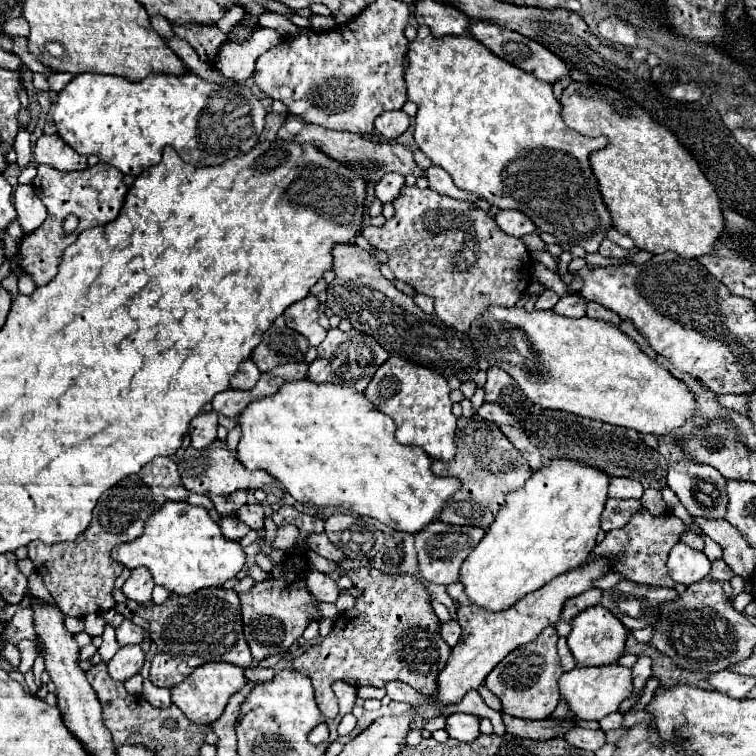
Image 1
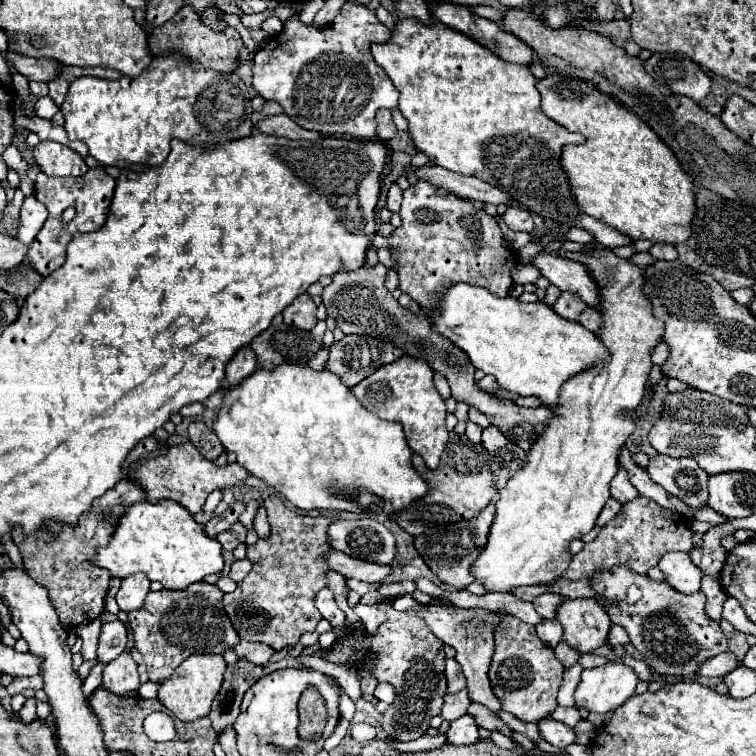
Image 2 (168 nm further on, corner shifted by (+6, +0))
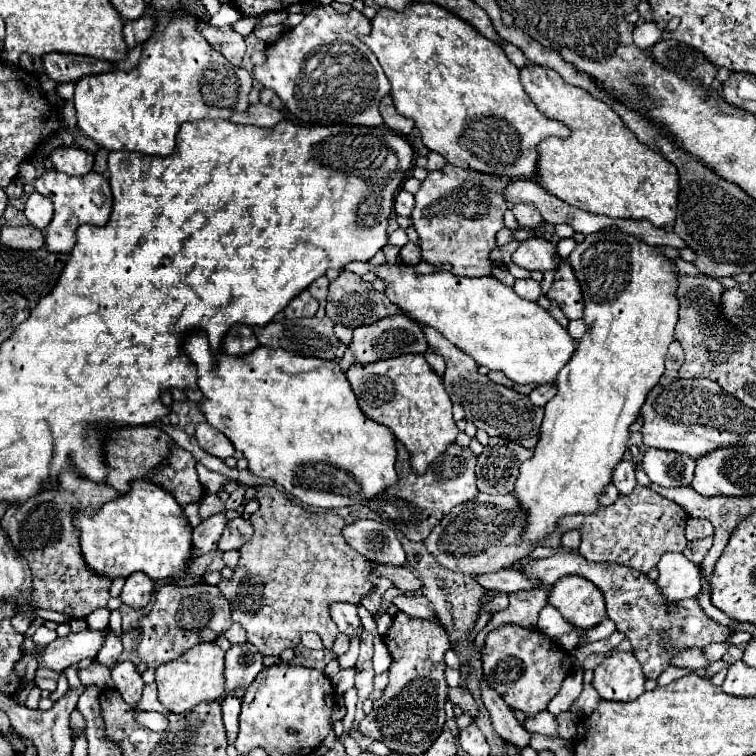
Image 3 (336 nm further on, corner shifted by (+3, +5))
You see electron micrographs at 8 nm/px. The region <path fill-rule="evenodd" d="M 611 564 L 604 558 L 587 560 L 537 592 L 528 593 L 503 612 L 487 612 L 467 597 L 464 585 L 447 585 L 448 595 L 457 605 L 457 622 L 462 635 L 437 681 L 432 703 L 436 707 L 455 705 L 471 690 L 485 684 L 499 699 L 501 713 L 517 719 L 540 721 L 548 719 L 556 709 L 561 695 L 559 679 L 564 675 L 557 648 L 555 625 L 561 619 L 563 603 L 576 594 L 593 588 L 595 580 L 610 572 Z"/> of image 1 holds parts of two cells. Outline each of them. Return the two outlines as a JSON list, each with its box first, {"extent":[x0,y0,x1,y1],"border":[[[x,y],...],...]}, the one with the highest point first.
[{"extent":[432,558,611,707],"border":[[[604,558],[587,560],[581,567],[576,567],[563,576],[556,577],[551,584],[544,585],[537,592],[528,593],[523,600],[516,601],[512,608],[503,612],[487,612],[477,607],[467,597],[464,585],[454,583],[447,585],[448,595],[457,605],[457,622],[462,635],[456,647],[452,648],[450,657],[437,681],[437,692],[432,703],[436,707],[455,705],[471,690],[477,690],[485,684],[486,676],[502,661],[508,653],[517,647],[531,643],[546,627],[555,626],[561,619],[563,603],[576,594],[593,588],[595,580],[610,572],[611,564]]]},{"extent":[485,626,565,721],"border":[[[554,626],[544,628],[534,641],[508,653],[486,676],[485,686],[499,699],[501,713],[529,721],[551,717],[561,699],[559,679],[565,672],[560,664],[558,638]]]}]

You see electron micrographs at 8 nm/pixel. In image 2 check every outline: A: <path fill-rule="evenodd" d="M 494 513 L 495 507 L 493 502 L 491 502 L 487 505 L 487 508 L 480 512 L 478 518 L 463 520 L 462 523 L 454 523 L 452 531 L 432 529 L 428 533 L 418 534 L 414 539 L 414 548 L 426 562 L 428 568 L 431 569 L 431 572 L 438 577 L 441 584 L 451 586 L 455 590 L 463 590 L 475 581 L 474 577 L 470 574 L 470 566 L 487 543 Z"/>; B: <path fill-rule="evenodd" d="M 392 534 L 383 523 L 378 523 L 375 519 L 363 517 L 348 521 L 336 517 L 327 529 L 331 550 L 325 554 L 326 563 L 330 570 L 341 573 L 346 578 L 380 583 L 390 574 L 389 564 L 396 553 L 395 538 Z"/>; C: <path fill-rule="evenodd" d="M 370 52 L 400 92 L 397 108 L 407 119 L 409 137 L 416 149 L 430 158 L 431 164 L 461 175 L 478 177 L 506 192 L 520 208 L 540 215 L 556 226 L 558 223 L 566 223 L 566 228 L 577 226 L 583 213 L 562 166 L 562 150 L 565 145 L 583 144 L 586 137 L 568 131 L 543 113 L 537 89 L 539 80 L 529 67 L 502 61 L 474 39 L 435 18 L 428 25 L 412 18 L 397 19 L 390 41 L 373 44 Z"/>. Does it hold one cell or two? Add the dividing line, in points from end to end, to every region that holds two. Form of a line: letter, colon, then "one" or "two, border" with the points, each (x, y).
A: one
B: two, border (331, 549), (334, 548), (357, 558), (388, 565)
C: one

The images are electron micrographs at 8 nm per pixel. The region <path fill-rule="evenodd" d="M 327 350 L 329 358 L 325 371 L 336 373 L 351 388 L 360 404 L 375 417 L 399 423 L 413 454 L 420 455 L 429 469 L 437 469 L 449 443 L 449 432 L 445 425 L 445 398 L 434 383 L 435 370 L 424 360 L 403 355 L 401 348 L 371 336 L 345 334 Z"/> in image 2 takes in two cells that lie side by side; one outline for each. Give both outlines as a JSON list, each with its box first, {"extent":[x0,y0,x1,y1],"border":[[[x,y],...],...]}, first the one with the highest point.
[{"extent":[325,334,403,388],"border":[[[345,334],[344,338],[332,343],[327,350],[329,358],[325,363],[325,371],[336,373],[349,388],[358,385],[360,381],[366,379],[368,375],[374,373],[382,365],[393,363],[403,356],[402,349],[389,342],[382,342],[379,339],[373,339],[371,336],[355,334]]]},{"extent":[351,355,449,469],"border":[[[403,355],[393,363],[382,365],[358,385],[351,387],[353,395],[367,411],[379,419],[400,424],[413,454],[420,455],[429,469],[438,468],[441,455],[449,443],[449,432],[445,425],[447,407],[445,398],[436,389],[434,375],[435,370],[424,360]]]}]

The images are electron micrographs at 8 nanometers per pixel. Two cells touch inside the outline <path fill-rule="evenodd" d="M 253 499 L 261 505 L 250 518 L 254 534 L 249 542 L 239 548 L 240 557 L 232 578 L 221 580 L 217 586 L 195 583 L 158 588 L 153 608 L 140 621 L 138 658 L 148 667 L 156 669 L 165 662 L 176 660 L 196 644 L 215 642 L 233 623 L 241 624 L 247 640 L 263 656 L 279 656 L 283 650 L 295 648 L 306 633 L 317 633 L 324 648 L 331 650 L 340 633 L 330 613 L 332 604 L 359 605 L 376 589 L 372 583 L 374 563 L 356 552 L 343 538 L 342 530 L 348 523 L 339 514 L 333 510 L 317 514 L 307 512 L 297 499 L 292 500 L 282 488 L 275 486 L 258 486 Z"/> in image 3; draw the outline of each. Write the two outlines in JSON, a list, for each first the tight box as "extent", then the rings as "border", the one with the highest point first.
[{"extent":[217,486,376,656],"border":[[[258,486],[253,499],[261,505],[250,518],[254,534],[239,548],[240,557],[232,578],[217,584],[231,606],[232,620],[241,624],[247,640],[263,656],[279,656],[283,650],[295,648],[306,633],[317,633],[324,648],[331,650],[340,632],[332,620],[330,607],[333,603],[359,605],[369,596],[376,589],[372,583],[374,563],[356,552],[343,538],[342,530],[348,523],[333,510],[317,514],[307,512],[297,499],[292,500],[282,488],[275,486]]]},{"extent":[138,585,234,669],"border":[[[164,585],[158,589],[153,608],[140,621],[138,658],[148,667],[156,669],[165,662],[176,660],[196,644],[215,642],[234,623],[231,606],[215,585]]]}]

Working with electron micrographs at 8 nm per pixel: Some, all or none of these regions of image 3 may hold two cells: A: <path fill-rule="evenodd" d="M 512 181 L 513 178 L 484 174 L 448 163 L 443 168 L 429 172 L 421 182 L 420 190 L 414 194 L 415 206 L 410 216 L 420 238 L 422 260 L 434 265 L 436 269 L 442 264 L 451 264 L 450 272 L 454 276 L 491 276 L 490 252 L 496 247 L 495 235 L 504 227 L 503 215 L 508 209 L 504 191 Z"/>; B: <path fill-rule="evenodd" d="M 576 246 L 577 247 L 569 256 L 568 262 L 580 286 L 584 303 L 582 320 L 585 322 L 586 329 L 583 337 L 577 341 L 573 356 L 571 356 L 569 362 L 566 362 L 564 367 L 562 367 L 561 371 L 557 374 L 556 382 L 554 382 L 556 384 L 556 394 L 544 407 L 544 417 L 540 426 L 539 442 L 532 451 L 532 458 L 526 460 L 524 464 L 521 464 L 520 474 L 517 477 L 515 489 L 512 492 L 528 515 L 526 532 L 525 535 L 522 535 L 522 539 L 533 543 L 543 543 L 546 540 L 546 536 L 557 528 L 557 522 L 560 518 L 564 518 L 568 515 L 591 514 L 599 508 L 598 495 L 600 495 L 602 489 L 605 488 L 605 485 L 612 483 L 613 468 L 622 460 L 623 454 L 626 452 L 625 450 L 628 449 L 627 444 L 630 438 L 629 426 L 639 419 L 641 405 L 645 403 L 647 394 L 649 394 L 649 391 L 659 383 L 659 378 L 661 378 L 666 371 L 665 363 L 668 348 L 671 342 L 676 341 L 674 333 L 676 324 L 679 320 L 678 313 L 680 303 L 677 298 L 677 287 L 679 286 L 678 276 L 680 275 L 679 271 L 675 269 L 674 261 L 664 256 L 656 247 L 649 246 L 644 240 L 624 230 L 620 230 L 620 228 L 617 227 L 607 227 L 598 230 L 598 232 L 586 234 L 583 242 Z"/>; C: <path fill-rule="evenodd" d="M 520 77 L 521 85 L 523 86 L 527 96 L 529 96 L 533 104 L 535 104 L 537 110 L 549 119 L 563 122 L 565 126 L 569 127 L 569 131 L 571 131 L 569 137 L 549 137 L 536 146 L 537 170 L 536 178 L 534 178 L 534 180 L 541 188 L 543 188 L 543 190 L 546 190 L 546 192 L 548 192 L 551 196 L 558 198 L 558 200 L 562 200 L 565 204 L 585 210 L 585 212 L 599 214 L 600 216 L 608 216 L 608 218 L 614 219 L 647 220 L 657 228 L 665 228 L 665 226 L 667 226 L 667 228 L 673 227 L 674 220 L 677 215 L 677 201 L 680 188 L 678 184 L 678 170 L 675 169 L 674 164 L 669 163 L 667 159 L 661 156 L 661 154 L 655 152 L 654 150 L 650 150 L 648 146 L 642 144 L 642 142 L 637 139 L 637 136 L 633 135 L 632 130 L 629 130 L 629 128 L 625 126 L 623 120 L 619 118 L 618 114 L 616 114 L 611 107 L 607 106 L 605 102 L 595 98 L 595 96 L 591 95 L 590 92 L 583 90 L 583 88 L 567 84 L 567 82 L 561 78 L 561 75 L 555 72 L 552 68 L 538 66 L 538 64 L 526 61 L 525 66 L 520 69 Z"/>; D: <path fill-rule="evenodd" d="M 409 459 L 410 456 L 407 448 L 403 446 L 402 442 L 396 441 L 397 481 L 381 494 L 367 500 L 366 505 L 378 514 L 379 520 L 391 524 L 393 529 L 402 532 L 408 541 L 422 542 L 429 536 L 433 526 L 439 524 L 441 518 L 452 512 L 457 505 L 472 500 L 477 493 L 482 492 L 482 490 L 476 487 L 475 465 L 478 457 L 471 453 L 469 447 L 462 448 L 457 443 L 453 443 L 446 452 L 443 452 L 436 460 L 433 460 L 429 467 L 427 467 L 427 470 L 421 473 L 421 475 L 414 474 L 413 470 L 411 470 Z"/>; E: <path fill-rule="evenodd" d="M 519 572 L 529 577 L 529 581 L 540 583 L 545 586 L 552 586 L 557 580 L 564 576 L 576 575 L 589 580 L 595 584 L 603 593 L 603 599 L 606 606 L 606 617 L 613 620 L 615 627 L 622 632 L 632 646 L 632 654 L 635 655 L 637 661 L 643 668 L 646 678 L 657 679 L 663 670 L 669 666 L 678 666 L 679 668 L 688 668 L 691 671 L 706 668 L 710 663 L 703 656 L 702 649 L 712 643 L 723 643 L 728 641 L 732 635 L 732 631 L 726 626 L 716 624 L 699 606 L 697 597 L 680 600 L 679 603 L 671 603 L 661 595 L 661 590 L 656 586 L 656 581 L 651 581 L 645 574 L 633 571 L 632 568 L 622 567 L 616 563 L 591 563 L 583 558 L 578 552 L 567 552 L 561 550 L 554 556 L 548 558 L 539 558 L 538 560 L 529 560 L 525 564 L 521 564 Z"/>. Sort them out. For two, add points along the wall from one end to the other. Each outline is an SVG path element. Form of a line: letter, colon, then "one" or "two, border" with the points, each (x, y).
A: one
B: one
C: one
D: one
E: two, border (701, 649), (694, 646), (681, 649), (669, 659), (668, 663), (670, 665)

